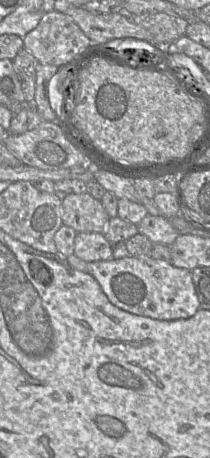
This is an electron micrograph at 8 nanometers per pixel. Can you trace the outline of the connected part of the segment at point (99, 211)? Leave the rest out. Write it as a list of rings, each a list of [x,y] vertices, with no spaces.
[[[89,193],[62,196],[62,224],[78,232],[103,233],[110,216]]]

